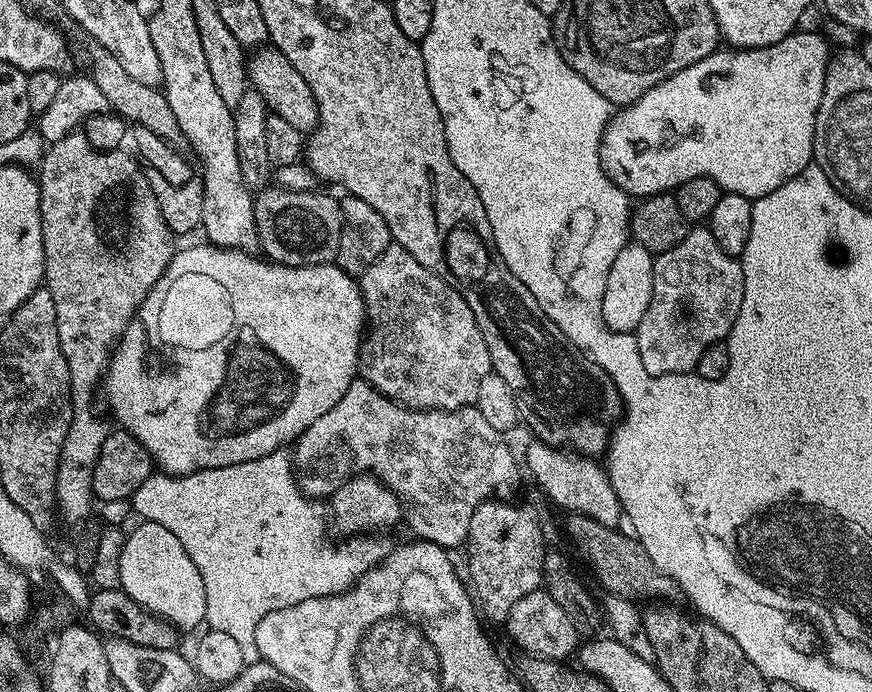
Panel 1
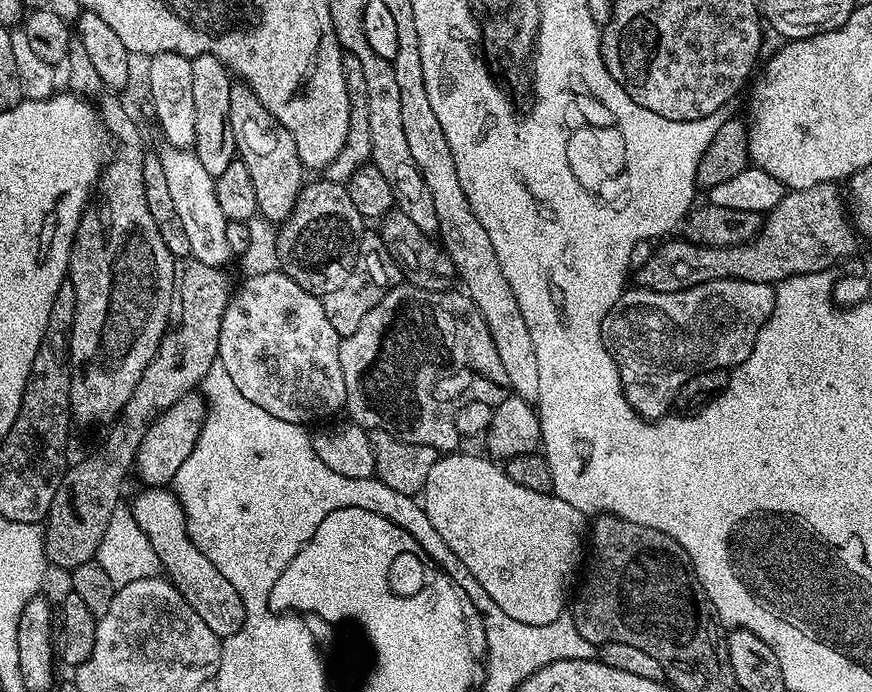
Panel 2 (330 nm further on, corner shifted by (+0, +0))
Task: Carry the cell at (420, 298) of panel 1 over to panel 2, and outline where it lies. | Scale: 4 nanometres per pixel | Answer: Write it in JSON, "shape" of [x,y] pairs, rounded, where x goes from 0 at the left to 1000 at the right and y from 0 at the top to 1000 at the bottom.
{"shape":[[[460,408],[448,416],[415,460],[406,483],[390,494],[392,546],[397,546],[397,595],[401,607],[421,621],[445,624],[466,639],[498,645],[502,656],[518,656],[528,646],[523,600],[539,581],[573,584],[585,569],[580,533],[571,517],[557,460],[531,421],[499,422]]]}

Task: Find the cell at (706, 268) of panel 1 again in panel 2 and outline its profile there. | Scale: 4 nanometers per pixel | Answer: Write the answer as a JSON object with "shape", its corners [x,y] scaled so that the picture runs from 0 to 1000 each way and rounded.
{"shape":[[[820,405],[819,408],[810,408],[805,413],[788,416],[781,422],[751,422],[744,416],[733,413],[721,415],[712,422],[709,436],[702,444],[701,451],[692,465],[690,484],[698,509],[706,519],[706,527],[711,536],[711,551],[716,559],[716,574],[719,575],[720,584],[729,594],[731,601],[741,607],[758,607],[760,601],[767,600],[778,564],[782,564],[782,558],[792,543],[797,543],[799,538],[806,538],[813,532],[838,535],[845,532],[851,523],[856,523],[856,517],[860,517],[860,506],[865,506],[869,477],[874,477],[876,467],[884,460],[889,441],[890,418],[886,412],[875,410],[874,408],[856,408],[854,405]]]}

